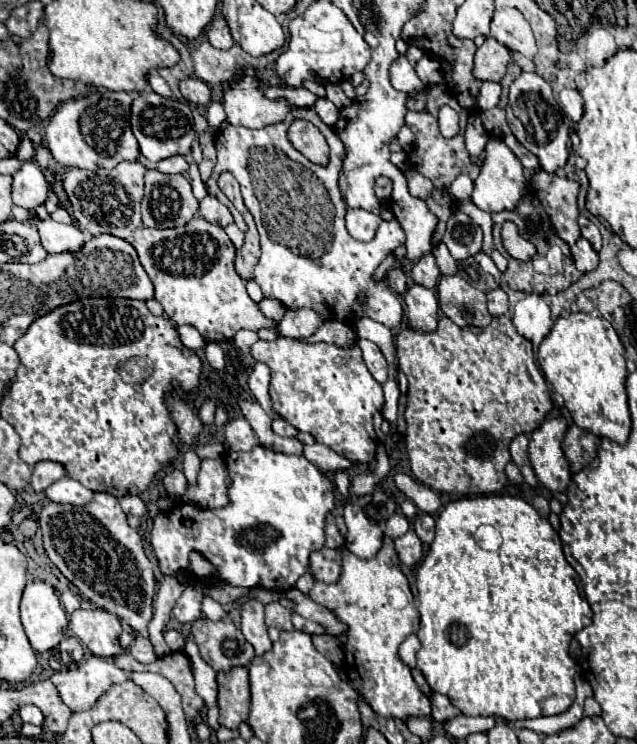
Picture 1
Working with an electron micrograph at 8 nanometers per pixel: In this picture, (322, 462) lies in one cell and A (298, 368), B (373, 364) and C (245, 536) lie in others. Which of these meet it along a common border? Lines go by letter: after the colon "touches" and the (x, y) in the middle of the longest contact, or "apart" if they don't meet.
A: touches (337, 452)
B: apart
C: touches (315, 465)

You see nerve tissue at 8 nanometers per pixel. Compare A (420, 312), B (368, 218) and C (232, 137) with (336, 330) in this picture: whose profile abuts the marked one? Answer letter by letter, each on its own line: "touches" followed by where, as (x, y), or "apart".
A: apart
B: apart
C: touches (336, 320)

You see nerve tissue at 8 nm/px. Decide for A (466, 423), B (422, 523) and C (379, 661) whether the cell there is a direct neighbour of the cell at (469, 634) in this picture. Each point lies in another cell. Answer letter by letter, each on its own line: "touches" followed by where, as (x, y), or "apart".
A: touches (479, 494)
B: touches (434, 531)
C: touches (419, 614)

